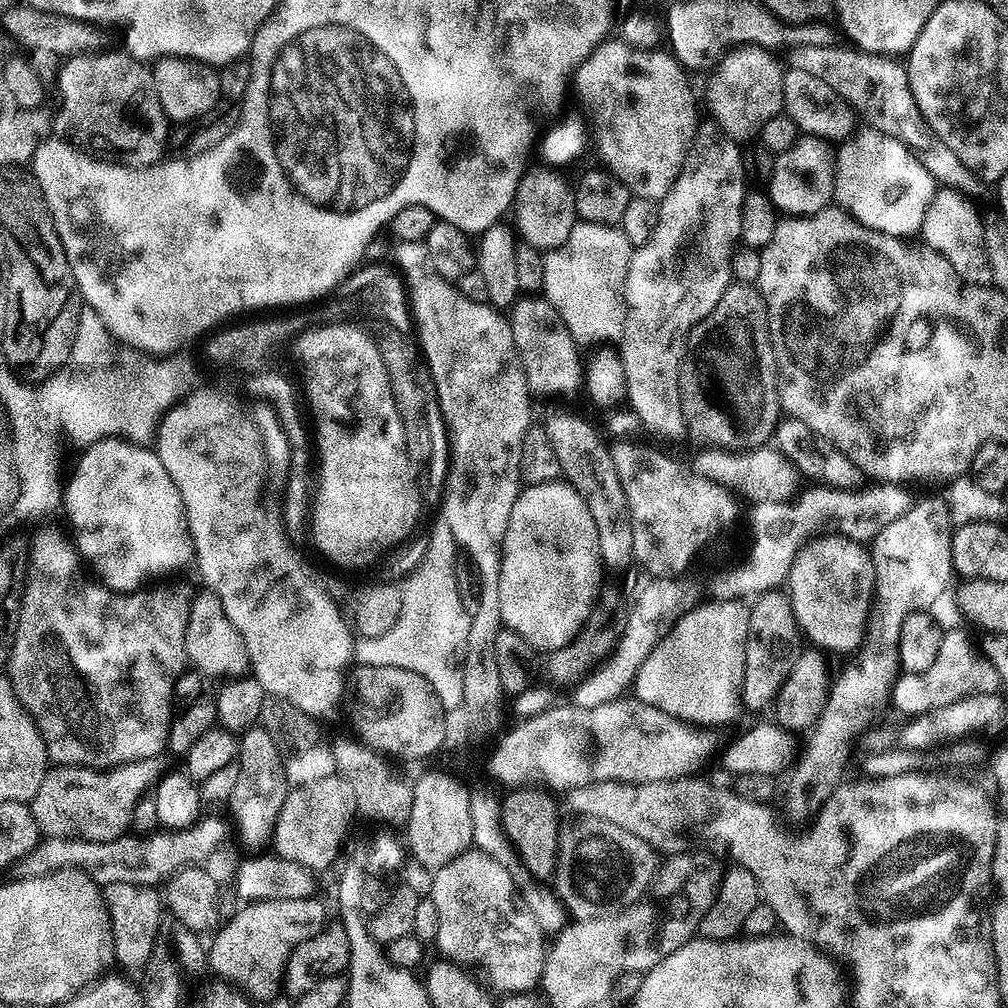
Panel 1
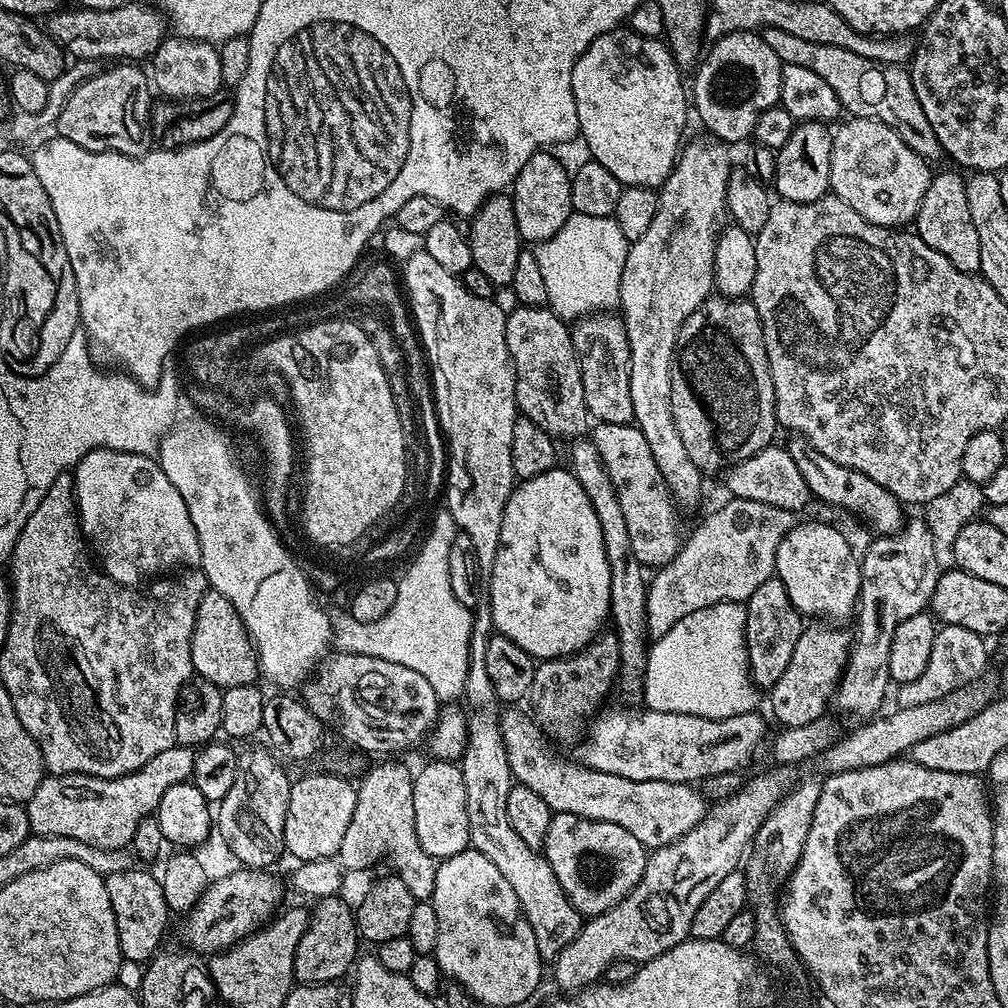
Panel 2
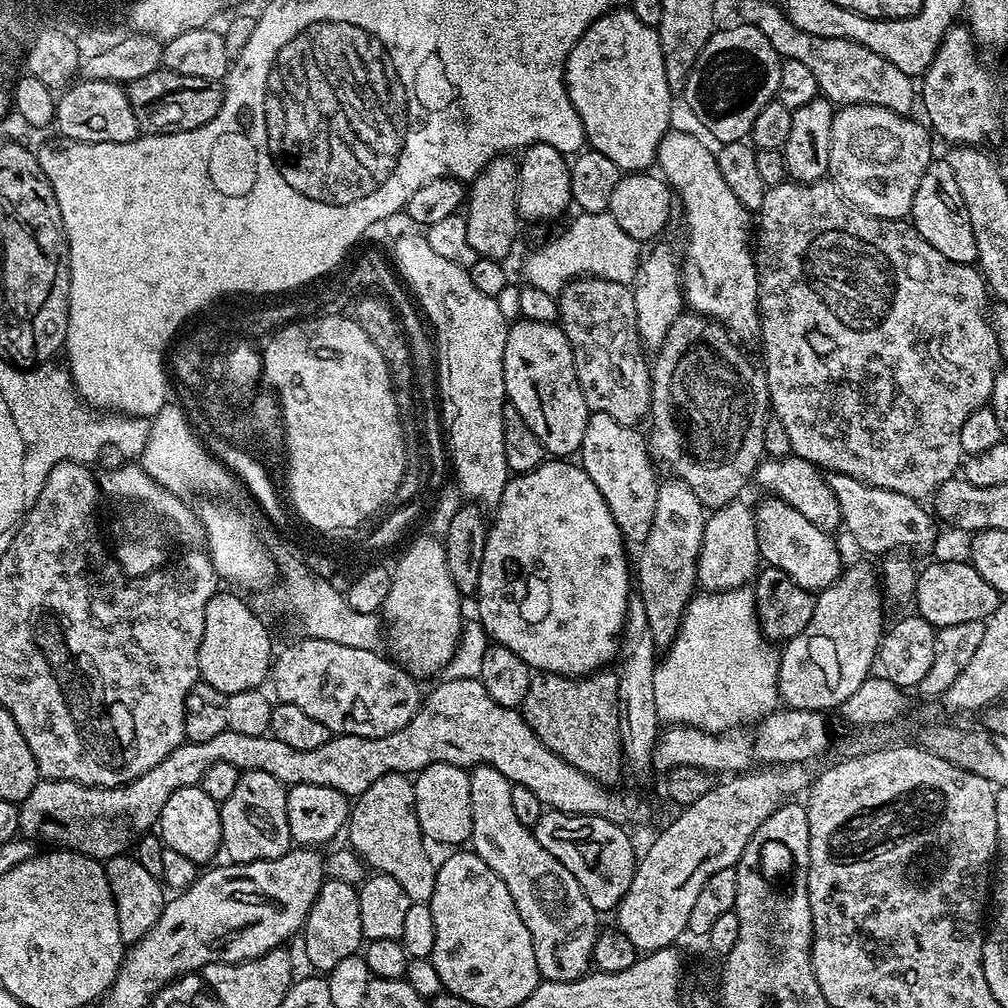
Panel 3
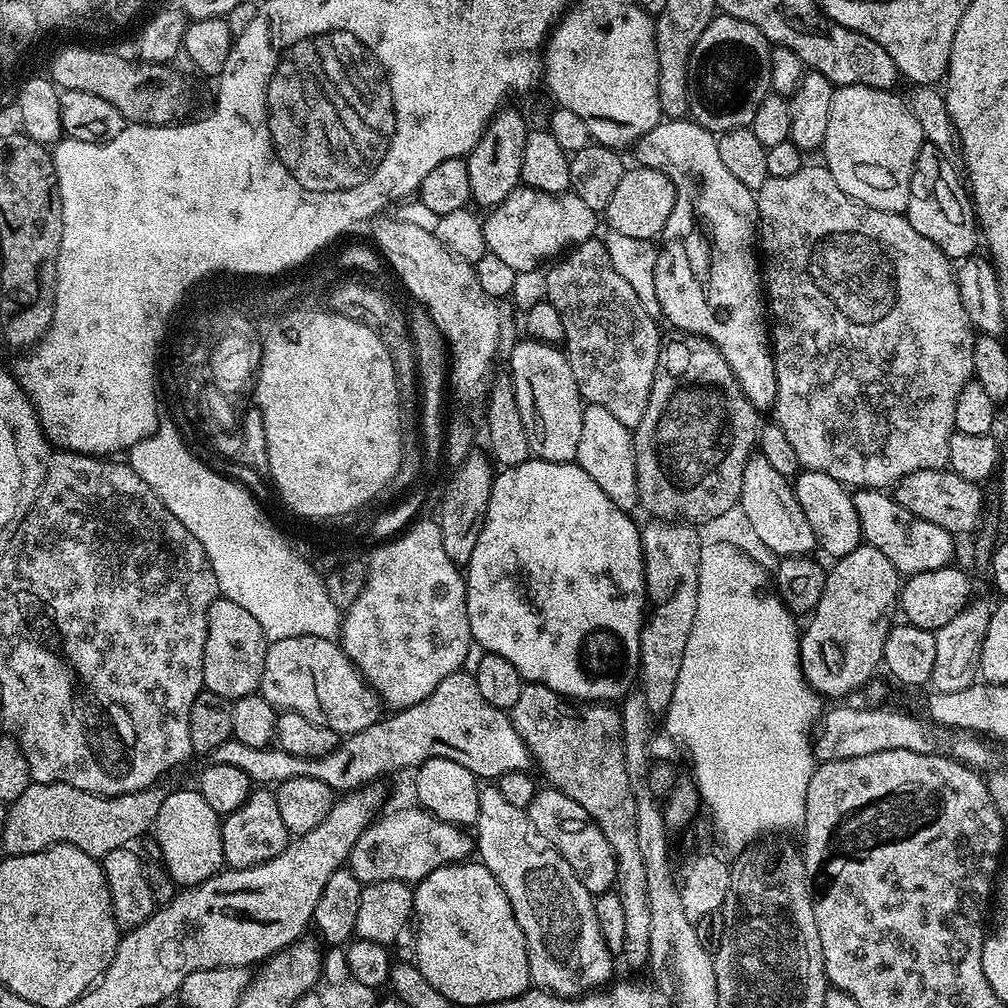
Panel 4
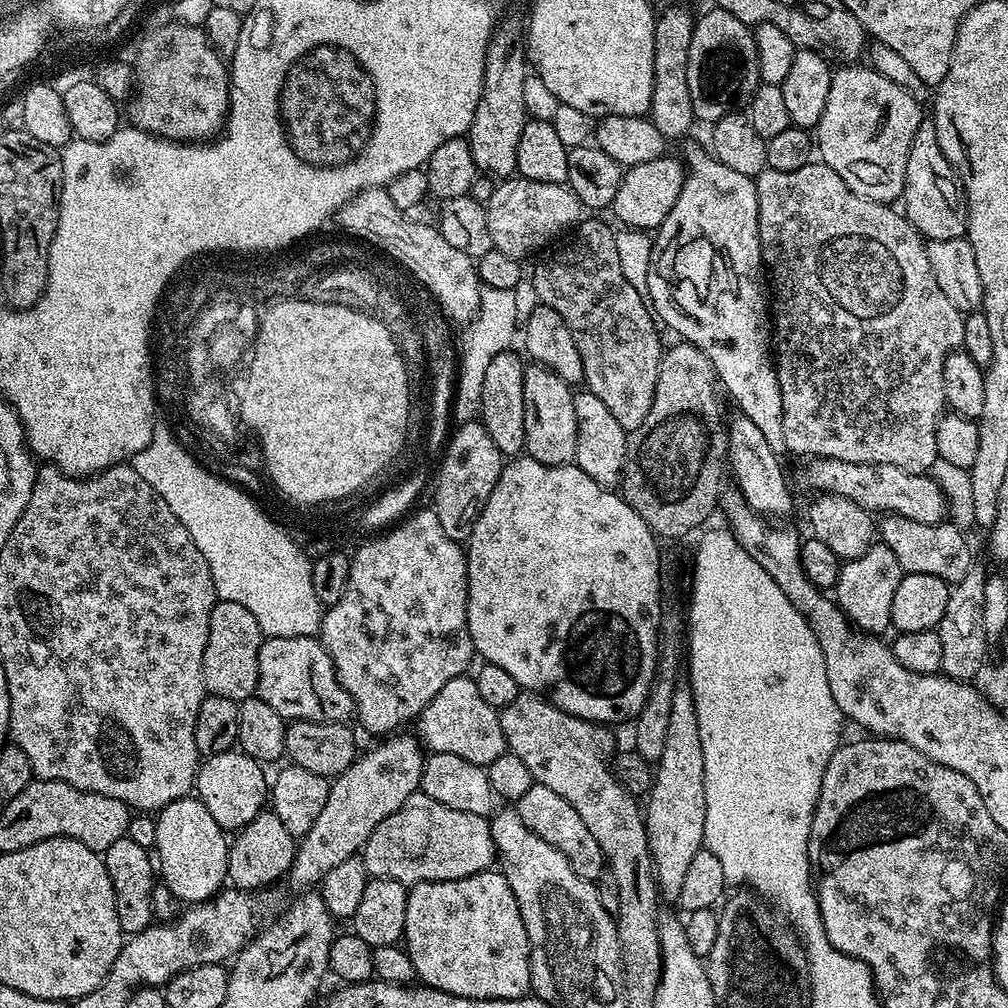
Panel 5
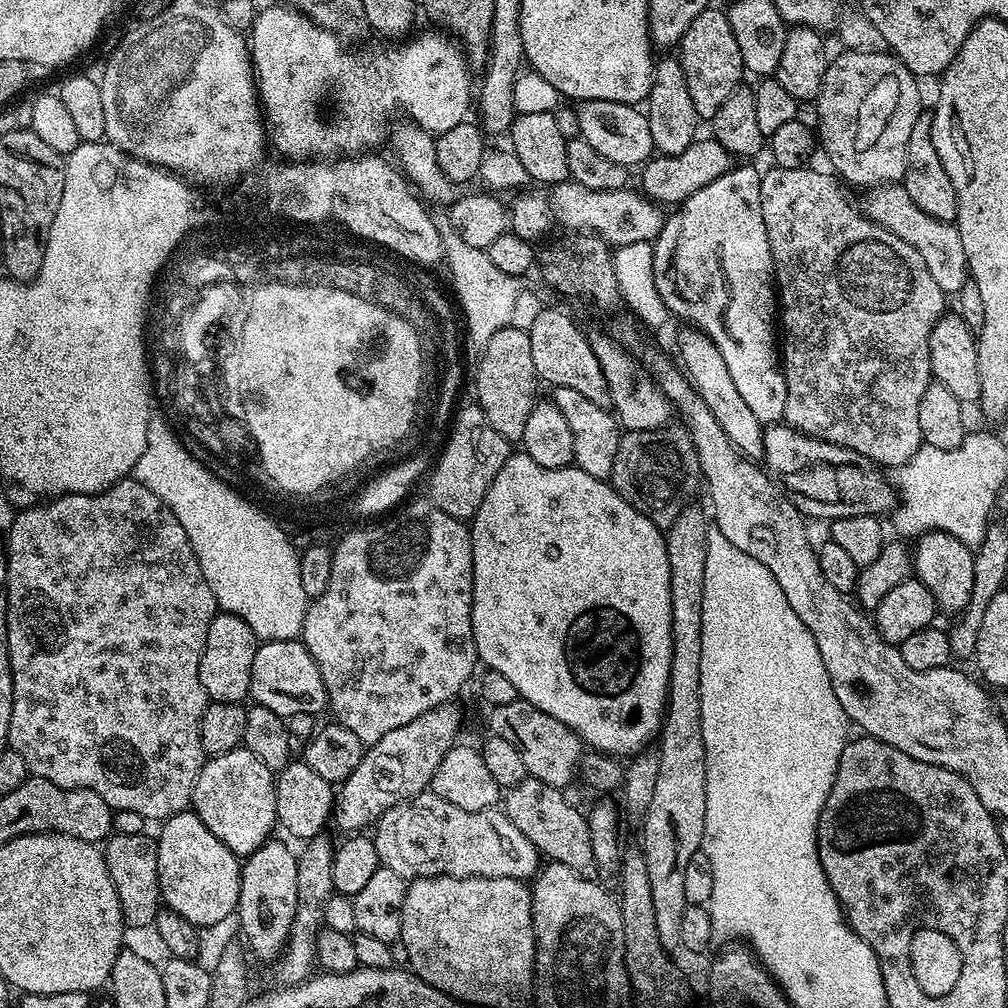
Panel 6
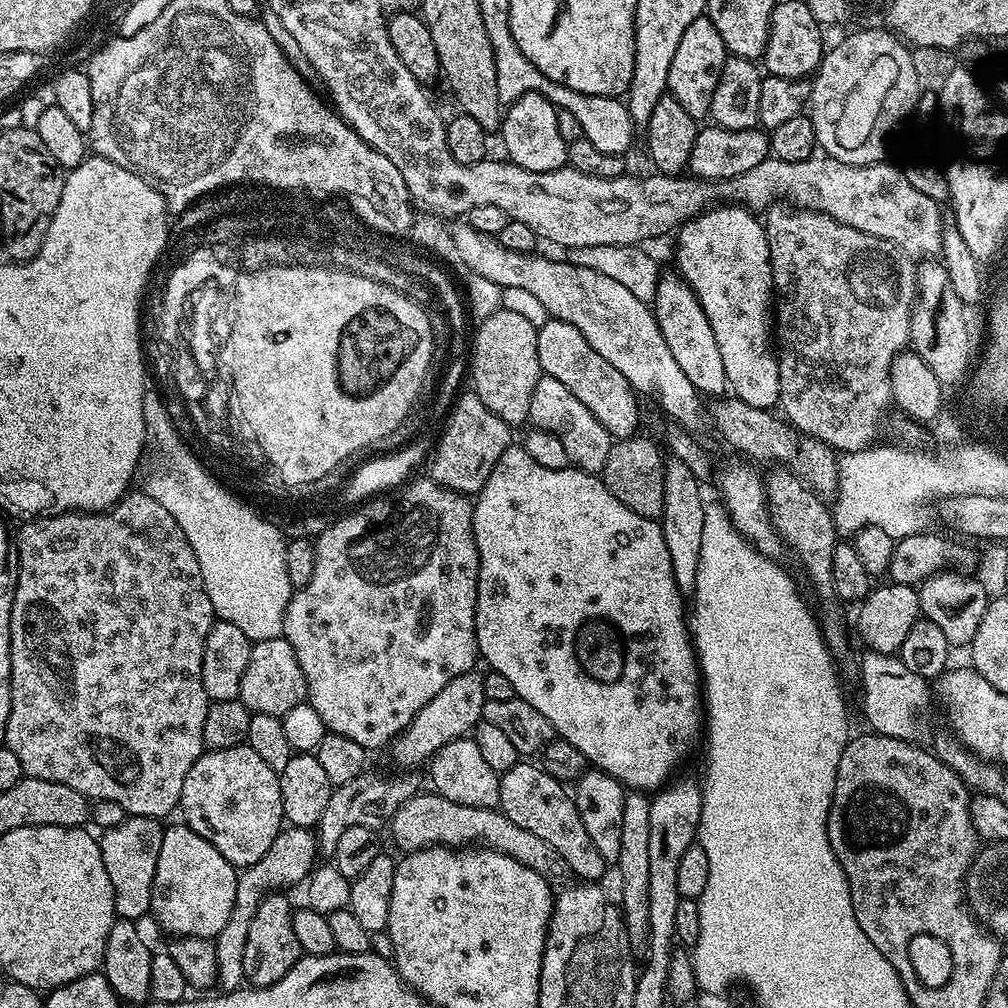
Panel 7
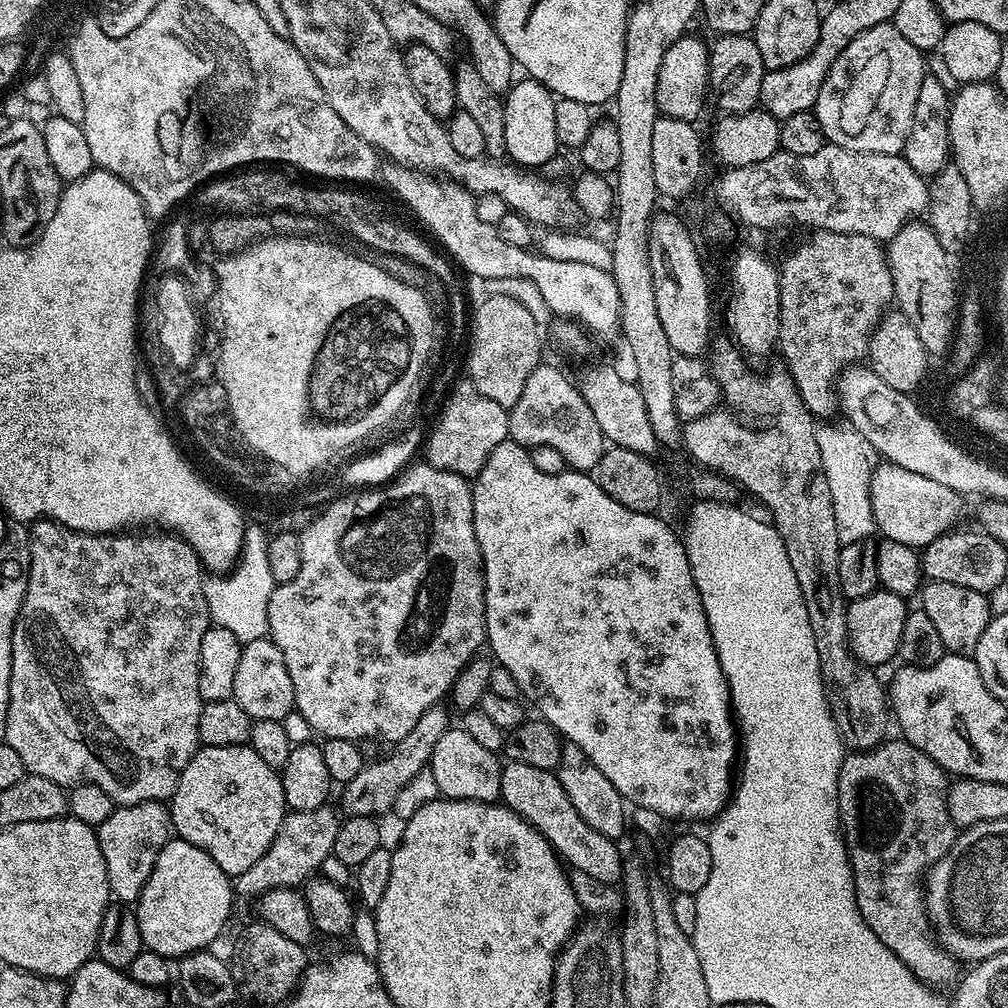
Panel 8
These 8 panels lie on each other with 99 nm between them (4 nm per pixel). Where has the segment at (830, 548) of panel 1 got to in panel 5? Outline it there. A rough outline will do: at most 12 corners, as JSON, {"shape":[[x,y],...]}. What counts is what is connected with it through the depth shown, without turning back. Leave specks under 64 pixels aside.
{"shape":[[736,414],[728,425],[735,487],[759,516],[788,516],[777,449]]}

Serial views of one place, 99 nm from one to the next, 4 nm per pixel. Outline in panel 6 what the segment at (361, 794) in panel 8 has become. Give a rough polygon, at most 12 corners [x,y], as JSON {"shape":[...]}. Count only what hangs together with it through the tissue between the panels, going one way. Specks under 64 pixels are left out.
{"shape":[[323,832],[296,859],[298,909],[273,963],[279,985],[316,966],[333,886],[335,845]]}

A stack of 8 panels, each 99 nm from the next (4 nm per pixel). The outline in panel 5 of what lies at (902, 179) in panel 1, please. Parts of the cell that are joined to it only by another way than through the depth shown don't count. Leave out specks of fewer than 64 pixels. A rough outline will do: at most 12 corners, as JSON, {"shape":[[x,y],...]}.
{"shape":[[871,66],[832,73],[819,159],[854,194],[903,197],[922,104]]}

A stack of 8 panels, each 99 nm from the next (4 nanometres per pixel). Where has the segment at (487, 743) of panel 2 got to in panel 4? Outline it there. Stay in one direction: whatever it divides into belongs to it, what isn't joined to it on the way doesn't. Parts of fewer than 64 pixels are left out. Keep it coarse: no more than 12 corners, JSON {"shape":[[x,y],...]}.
{"shape":[[480,789],[474,848],[526,938],[529,981],[613,979],[593,893],[527,811]]}

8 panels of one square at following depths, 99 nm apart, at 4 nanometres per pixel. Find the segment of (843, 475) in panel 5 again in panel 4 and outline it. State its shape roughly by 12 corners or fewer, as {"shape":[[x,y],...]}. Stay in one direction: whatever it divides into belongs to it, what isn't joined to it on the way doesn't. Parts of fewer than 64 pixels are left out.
{"shape":[[947,467],[906,474],[894,495],[910,514],[972,534],[979,483]]}

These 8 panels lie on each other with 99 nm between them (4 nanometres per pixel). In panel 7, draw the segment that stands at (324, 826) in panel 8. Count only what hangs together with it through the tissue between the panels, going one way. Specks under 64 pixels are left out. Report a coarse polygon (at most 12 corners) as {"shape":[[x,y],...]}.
{"shape":[[288,826],[237,875],[234,910],[214,938],[217,985],[245,981],[250,922],[269,894],[303,885],[317,833]]}

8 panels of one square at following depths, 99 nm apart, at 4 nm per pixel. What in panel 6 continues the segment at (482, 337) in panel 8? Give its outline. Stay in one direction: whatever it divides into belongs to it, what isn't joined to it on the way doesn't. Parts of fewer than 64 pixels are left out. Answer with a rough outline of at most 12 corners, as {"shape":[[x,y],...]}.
{"shape":[[498,330],[479,353],[475,403],[523,441],[538,399],[527,331]]}

